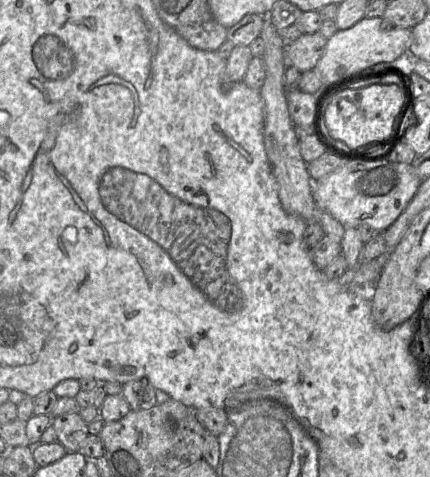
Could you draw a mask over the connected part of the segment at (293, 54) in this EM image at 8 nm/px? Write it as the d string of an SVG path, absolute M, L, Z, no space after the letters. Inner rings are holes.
M319 32L303 33L286 47L286 67L292 65L301 73L313 69L324 53L327 41Z

